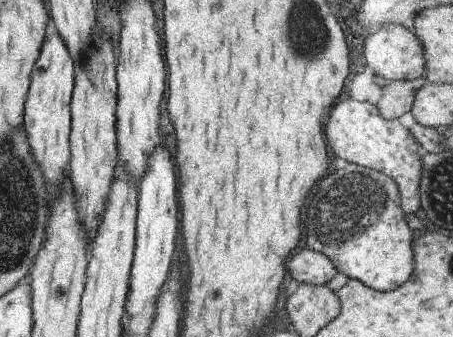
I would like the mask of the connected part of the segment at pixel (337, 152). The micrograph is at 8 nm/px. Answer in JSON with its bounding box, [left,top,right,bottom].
[323,98,420,215]

